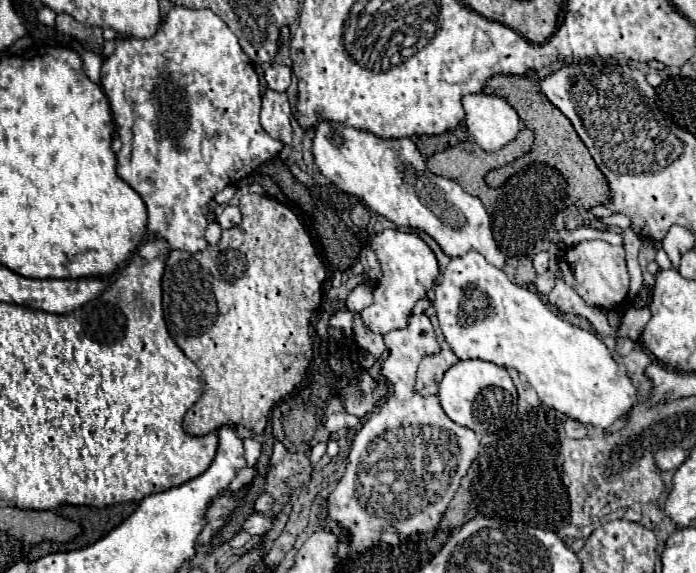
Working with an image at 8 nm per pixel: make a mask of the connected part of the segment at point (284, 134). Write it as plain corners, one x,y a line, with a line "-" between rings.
266,90
266,94
262,96
262,112
260,112
262,128
282,144
291,144
291,119
292,111
286,94

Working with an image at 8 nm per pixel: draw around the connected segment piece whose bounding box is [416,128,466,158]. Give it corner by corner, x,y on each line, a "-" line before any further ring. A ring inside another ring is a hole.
456,128
456,132
448,132
448,134
444,134
444,136
420,136
418,140
416,140
416,146
418,146
418,150
422,152
422,156
426,156
426,158
430,158
434,152
440,152
440,150
446,150
448,146
454,146
454,144
458,144
458,142
462,142
466,136
466,132
464,132
464,128

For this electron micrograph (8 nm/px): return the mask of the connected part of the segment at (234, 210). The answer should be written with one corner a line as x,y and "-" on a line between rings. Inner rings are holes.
226,206
226,208
222,210
222,214
218,216
218,224
220,224
222,228
232,228
232,226
240,224
240,220
242,220
242,214
240,214
238,206

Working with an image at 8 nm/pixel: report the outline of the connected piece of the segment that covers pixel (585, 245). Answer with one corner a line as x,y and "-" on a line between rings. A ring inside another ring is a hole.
584,240
564,252
558,260
558,270
564,282
578,292
578,296
588,304
602,310
618,308
628,296
628,272
626,254
622,246
612,246
604,240

